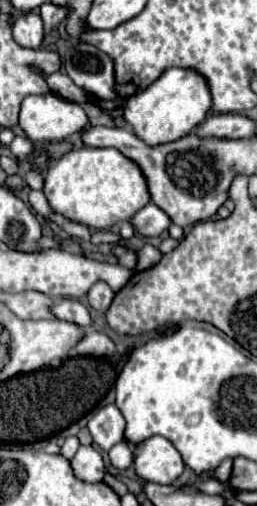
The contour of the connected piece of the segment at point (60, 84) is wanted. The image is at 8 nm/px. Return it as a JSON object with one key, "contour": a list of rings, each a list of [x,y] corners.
{"contour":[[[54,73],[54,75],[46,77],[46,81],[48,81],[50,89],[52,89],[56,95],[60,95],[60,97],[64,97],[64,99],[68,99],[68,101],[74,101],[74,103],[84,103],[84,101],[88,101],[86,93],[84,93],[82,89],[78,89],[78,87],[72,83],[72,79],[70,79],[68,75],[64,75],[64,73]]]}

